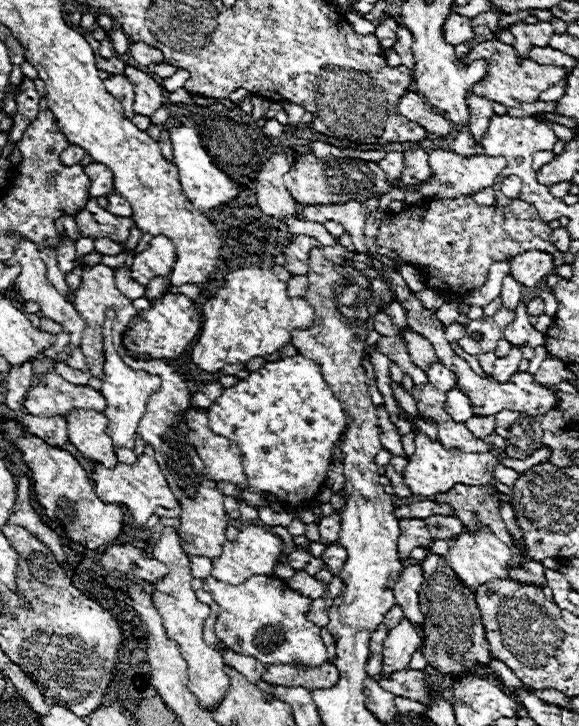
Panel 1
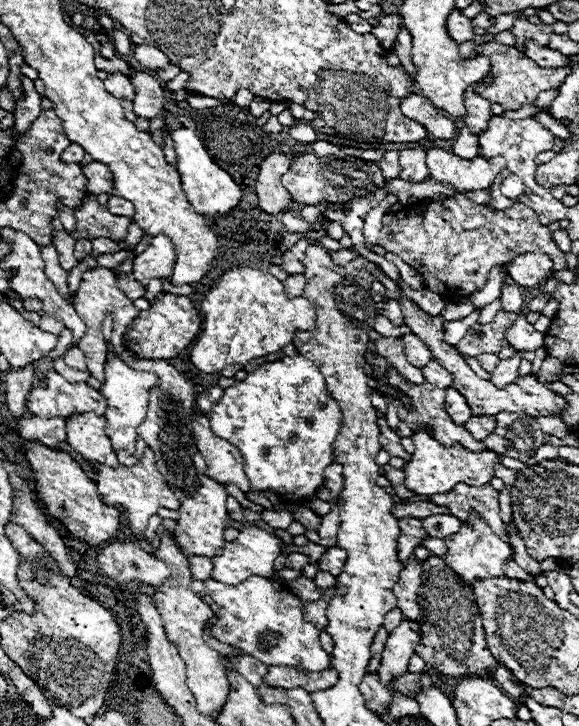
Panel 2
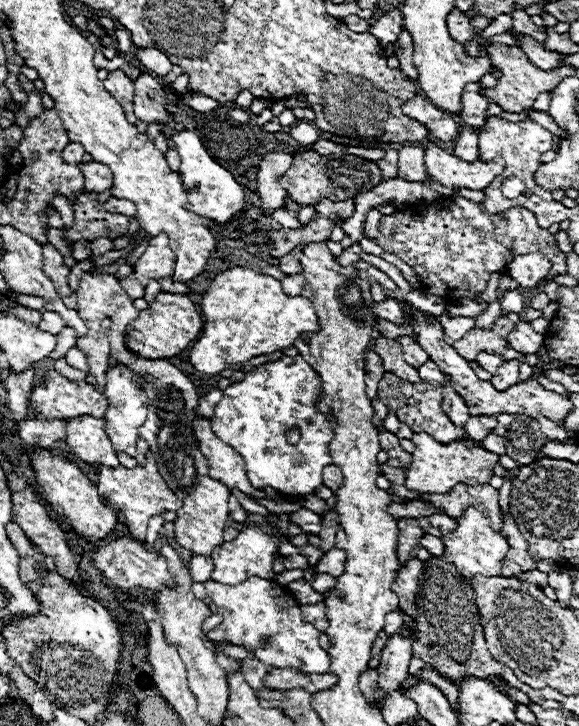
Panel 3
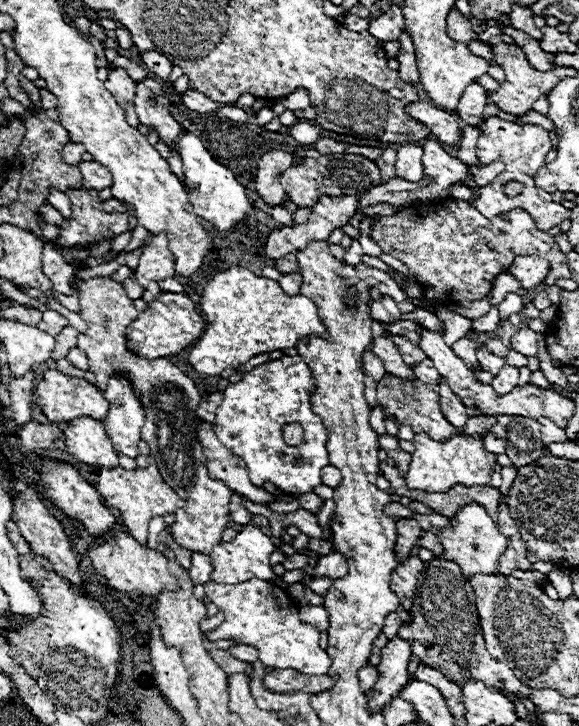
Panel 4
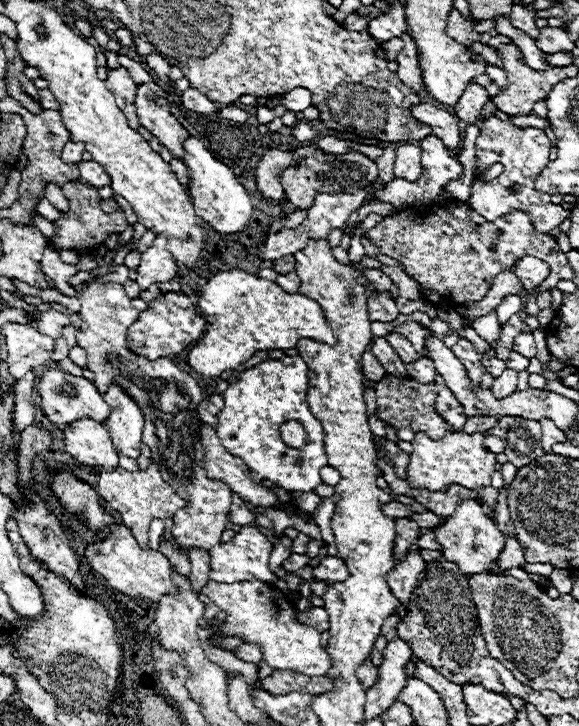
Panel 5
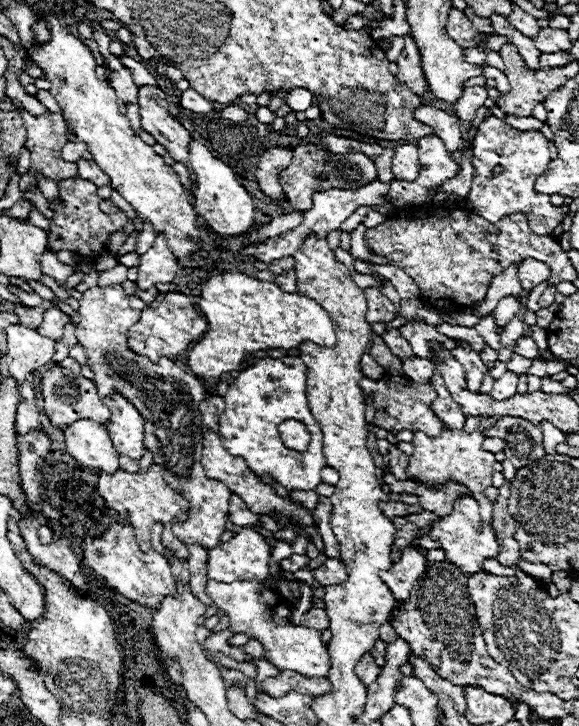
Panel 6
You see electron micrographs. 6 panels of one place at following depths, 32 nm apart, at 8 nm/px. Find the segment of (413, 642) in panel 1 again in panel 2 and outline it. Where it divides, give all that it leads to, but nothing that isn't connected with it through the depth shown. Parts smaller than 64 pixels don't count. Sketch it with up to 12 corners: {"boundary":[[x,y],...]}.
{"boundary":[[408,620],[384,642],[380,682],[408,670],[420,642]]}

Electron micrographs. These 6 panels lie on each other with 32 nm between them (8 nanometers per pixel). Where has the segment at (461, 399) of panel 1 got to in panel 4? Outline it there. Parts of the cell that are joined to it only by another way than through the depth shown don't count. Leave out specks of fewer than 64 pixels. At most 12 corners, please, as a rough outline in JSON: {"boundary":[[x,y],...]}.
{"boundary":[[440,386],[440,410],[448,422],[462,428],[468,420],[466,406],[448,388]]}

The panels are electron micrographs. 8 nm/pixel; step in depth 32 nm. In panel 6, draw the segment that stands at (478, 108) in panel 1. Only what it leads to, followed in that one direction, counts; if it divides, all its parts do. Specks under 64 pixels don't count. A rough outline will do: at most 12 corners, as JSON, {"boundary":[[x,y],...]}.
{"boundary":[[470,86],[454,104],[460,120],[472,122],[488,98],[486,88]]}

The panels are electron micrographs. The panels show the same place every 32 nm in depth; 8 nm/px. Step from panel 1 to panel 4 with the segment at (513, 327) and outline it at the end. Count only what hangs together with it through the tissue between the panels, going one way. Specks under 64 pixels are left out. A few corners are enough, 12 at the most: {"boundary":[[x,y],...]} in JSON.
{"boundary":[[528,326],[510,338],[512,348],[536,356],[538,338]]}

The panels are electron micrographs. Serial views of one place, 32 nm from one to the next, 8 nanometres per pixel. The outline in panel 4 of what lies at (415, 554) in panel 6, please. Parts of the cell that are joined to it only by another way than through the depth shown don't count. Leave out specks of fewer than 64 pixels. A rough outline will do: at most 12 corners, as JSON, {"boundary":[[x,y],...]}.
{"boundary":[[410,556],[396,574],[390,588],[400,606],[412,612],[416,576],[424,570],[418,556]]}

